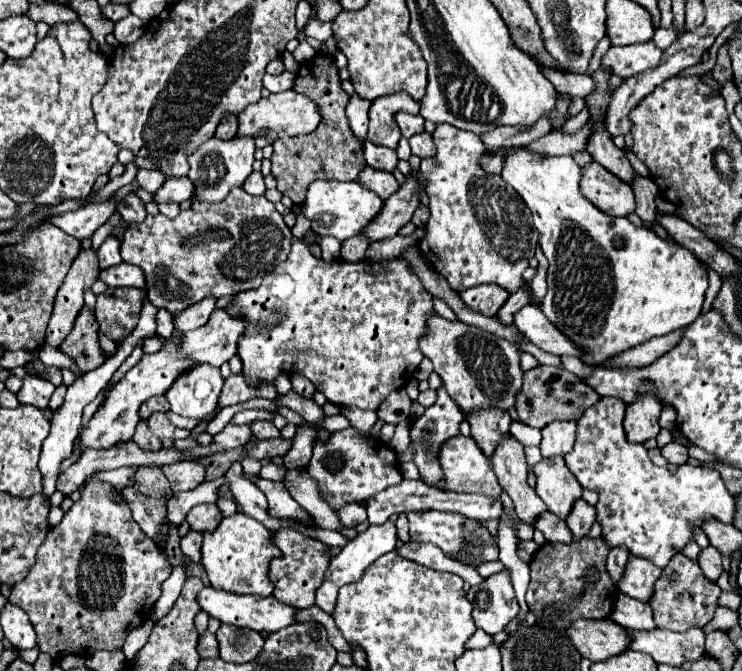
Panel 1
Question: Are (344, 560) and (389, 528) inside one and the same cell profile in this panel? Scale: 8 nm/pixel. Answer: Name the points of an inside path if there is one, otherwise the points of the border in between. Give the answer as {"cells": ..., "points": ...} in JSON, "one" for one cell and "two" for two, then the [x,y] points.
{"cells":"one","points":[[348,558]]}

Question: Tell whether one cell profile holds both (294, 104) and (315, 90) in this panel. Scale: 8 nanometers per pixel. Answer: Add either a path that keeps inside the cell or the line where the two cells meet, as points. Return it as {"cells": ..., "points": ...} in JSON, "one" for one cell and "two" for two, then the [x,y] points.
{"cells":"two","points":[[321,120],[319,108],[315,105],[315,102],[311,101],[306,95],[297,93],[297,91],[292,89]]}

